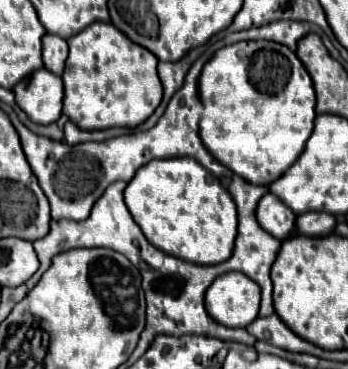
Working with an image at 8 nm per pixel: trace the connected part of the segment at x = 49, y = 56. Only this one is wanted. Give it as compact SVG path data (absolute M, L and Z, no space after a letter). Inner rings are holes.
M47 33L43 37L43 63L49 71L53 71L55 75L63 73L65 67L65 59L67 59L67 41L59 35L51 35Z

